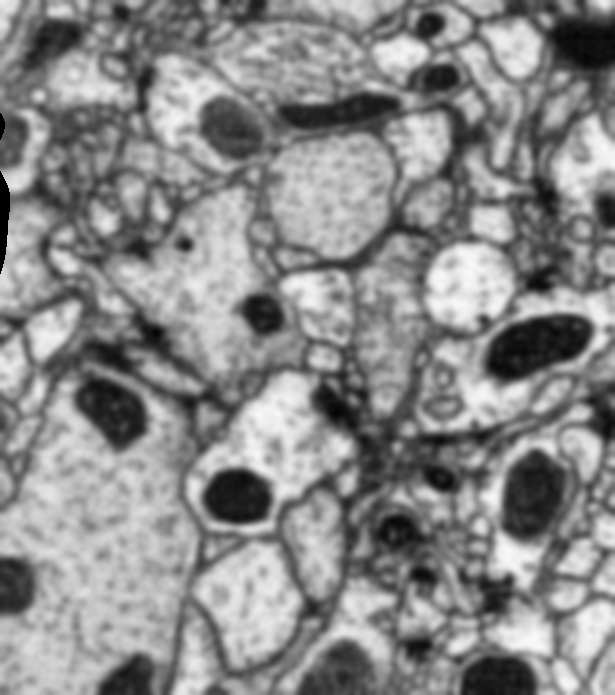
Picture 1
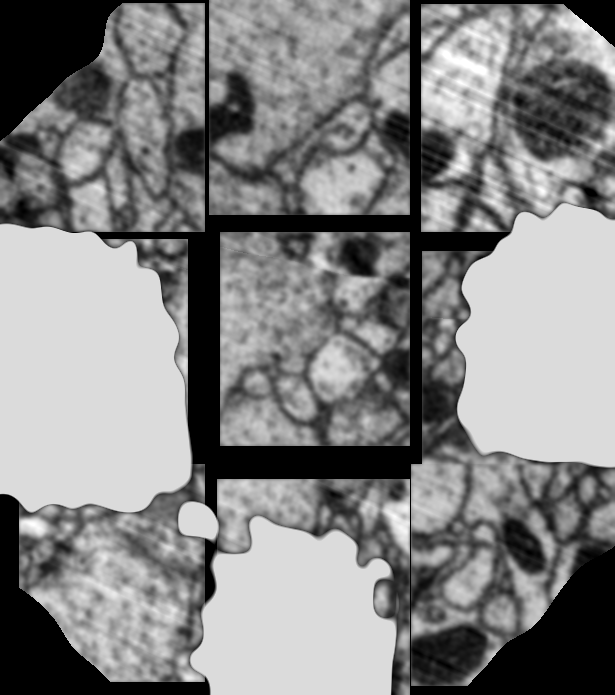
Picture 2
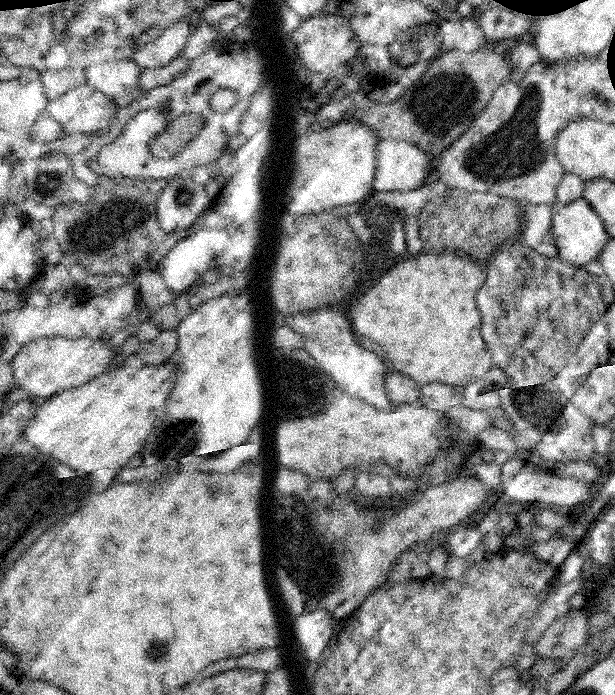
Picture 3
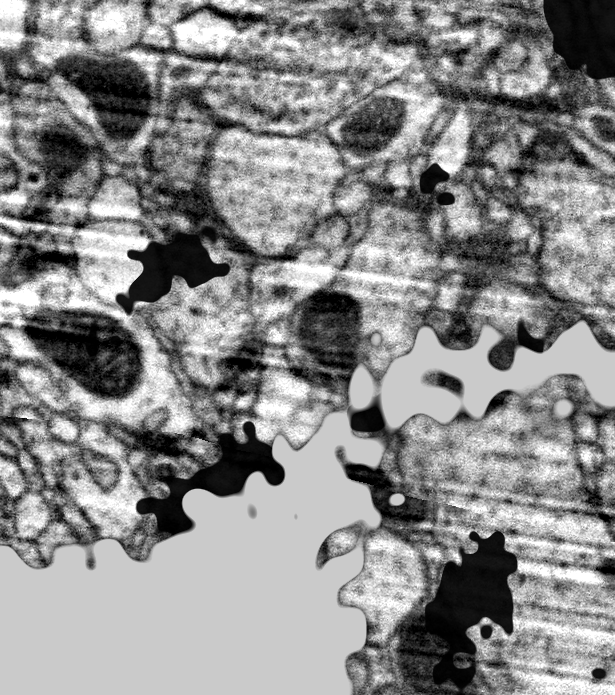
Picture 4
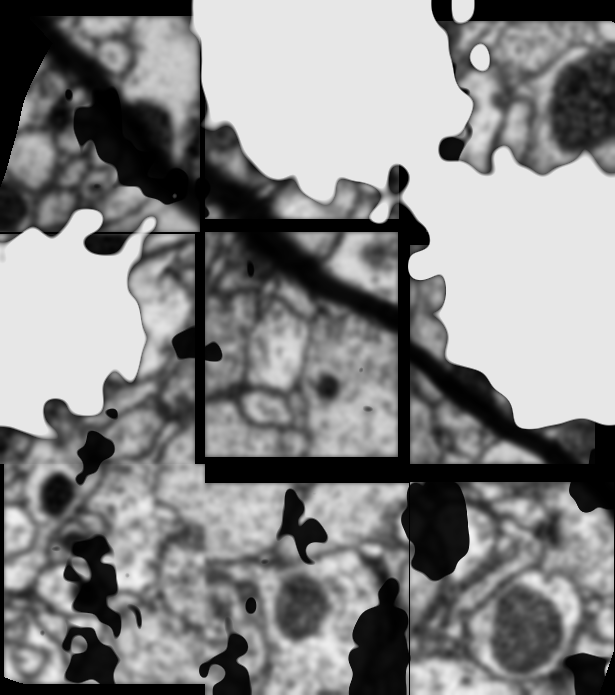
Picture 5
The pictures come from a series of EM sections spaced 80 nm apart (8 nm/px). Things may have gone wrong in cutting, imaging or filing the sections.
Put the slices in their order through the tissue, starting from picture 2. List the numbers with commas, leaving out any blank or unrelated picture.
2, 5, 1, 4, 3

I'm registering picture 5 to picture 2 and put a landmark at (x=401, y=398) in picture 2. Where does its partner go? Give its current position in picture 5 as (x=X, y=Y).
(x=229, y=293)

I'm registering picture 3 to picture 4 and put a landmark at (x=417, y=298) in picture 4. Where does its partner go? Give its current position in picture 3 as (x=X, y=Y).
(x=367, y=466)

